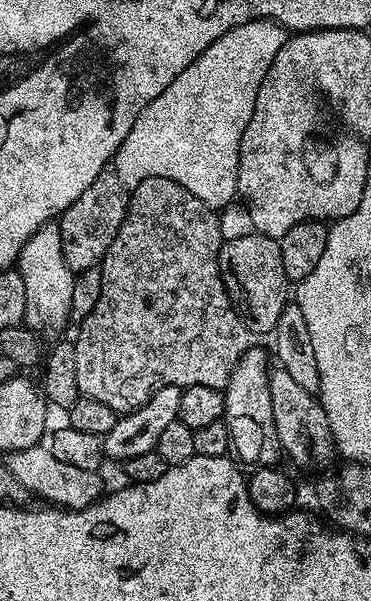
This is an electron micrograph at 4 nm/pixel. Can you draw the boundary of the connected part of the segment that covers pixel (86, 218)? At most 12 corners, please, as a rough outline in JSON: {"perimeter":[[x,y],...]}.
{"perimeter":[[115,169],[60,215],[62,256],[97,269],[128,211]]}

